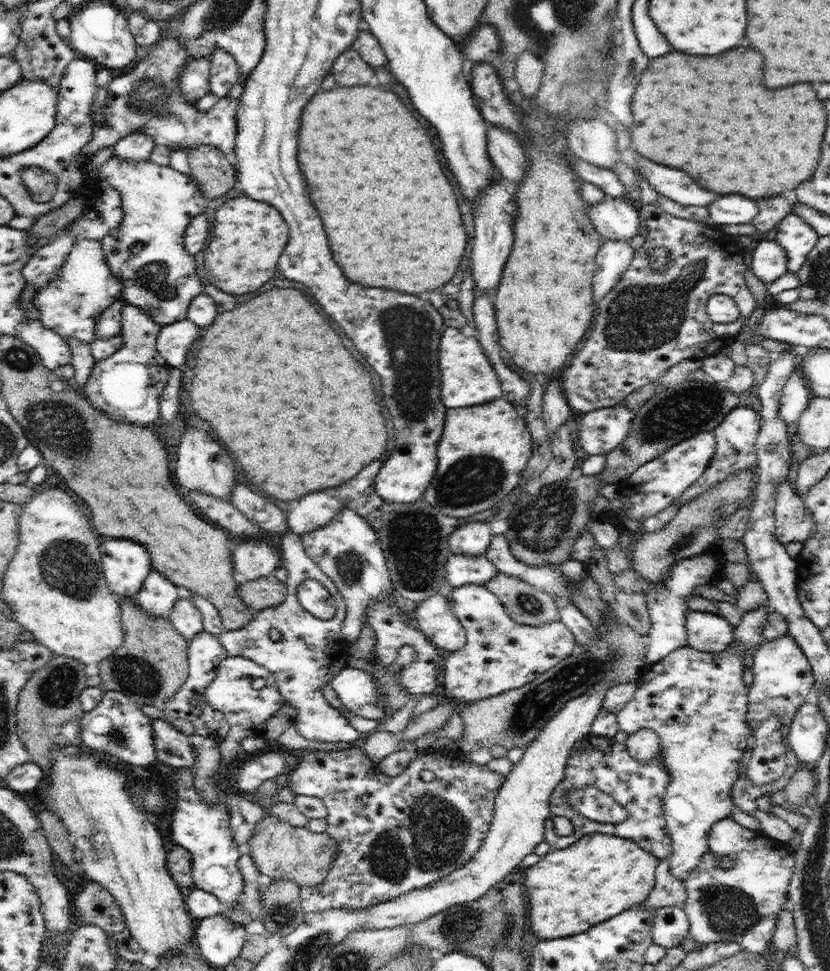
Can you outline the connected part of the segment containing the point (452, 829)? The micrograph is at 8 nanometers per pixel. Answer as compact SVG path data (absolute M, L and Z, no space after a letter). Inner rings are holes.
M455 745L440 749L432 748L427 753L417 754L400 776L394 776L394 780L360 780L360 766L362 764L360 762L348 762L346 760L348 756L336 756L334 750L304 749L293 756L292 776L290 776L290 782L288 781L287 786L296 795L320 798L324 801L327 810L327 817L325 818L327 829L325 832L339 846L337 857L332 863L324 882L316 886L300 886L301 905L305 913L324 912L332 908L364 908L365 906L372 906L376 902L394 900L400 894L428 886L440 880L440 878L448 876L448 874L462 868L468 861L472 860L472 857L480 850L483 840L486 838L486 833L489 831L495 809L495 797L498 795L498 790L502 788L502 782L505 778L498 772L492 771L487 765L470 762L466 752L460 752L454 747ZM423 770L434 772L435 778L432 782L426 783L422 780L420 772Z

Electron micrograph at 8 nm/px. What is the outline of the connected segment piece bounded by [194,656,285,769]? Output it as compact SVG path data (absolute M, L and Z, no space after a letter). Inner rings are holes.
M227 656L227 658L218 666L216 679L206 687L202 692L202 697L197 698L194 704L202 706L212 706L214 710L222 712L224 718L229 724L229 731L225 739L219 743L221 752L221 762L226 768L234 768L236 764L242 761L240 741L243 738L262 736L264 726L270 718L274 717L280 707L284 705L285 700L279 694L274 674L271 674L266 668L250 661L242 656ZM257 678L266 680L266 685L258 688L252 688L252 682Z

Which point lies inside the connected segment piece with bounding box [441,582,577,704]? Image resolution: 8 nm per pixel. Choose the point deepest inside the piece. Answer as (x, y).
(500, 654)

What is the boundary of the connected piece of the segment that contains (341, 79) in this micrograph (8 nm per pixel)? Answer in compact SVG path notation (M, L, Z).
M352 48L339 55L331 72L340 86L364 86L374 76L374 70Z

